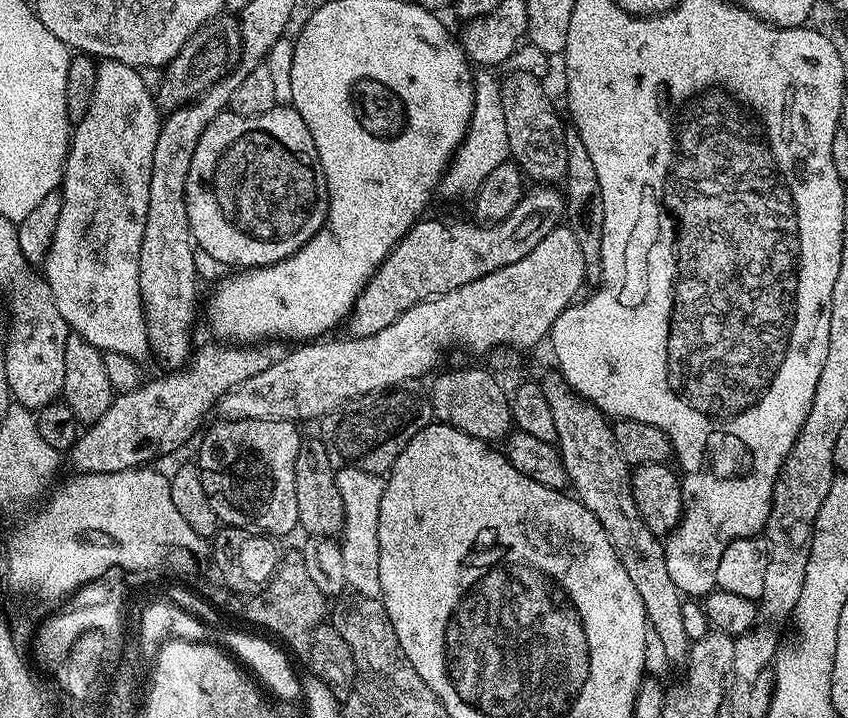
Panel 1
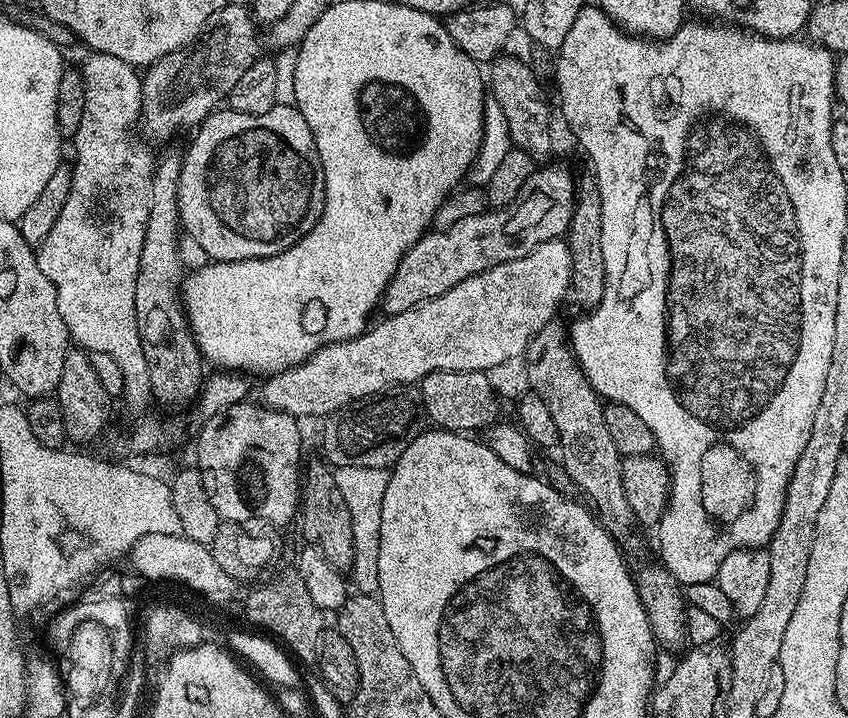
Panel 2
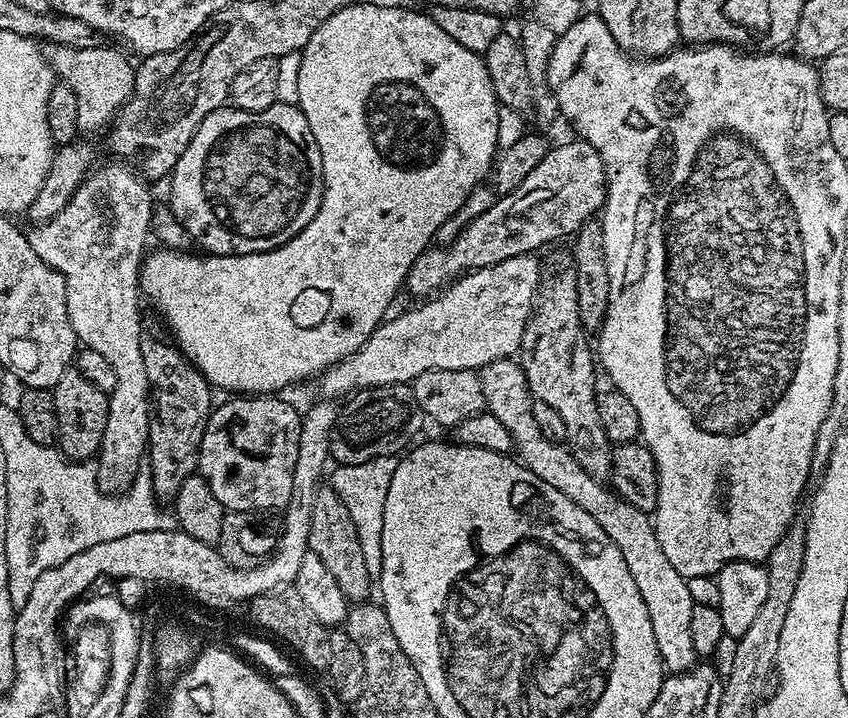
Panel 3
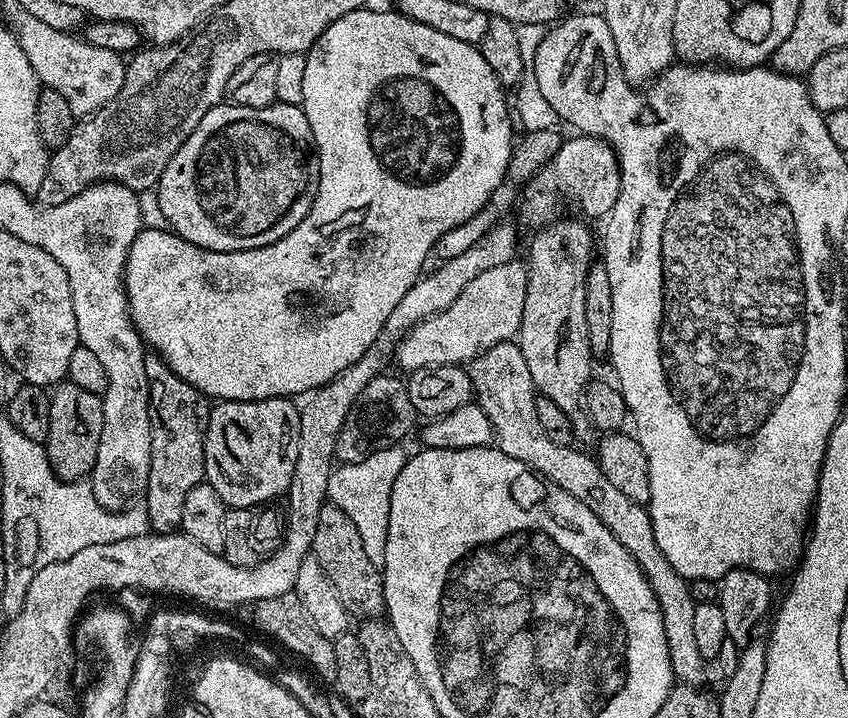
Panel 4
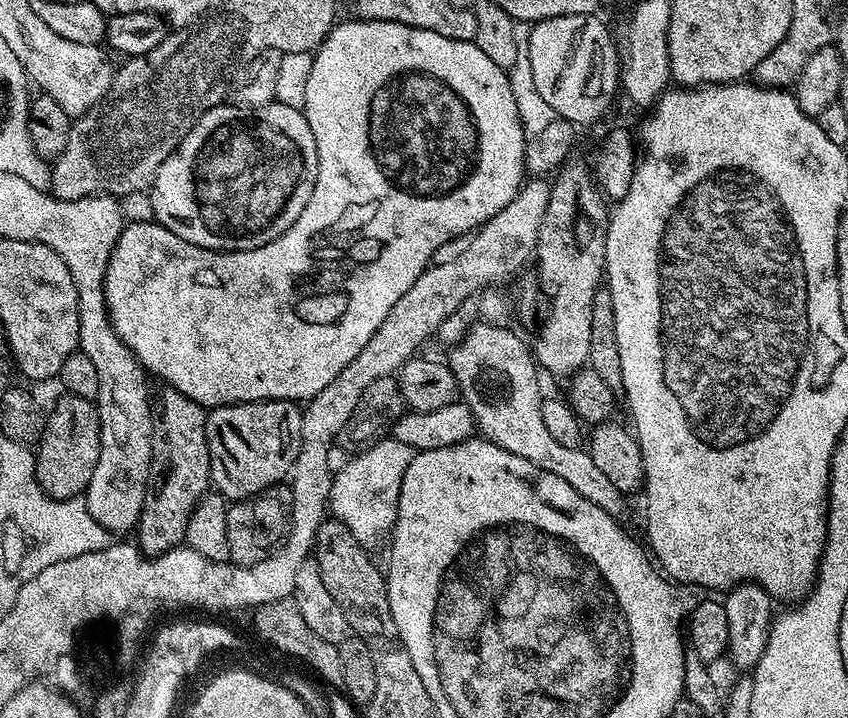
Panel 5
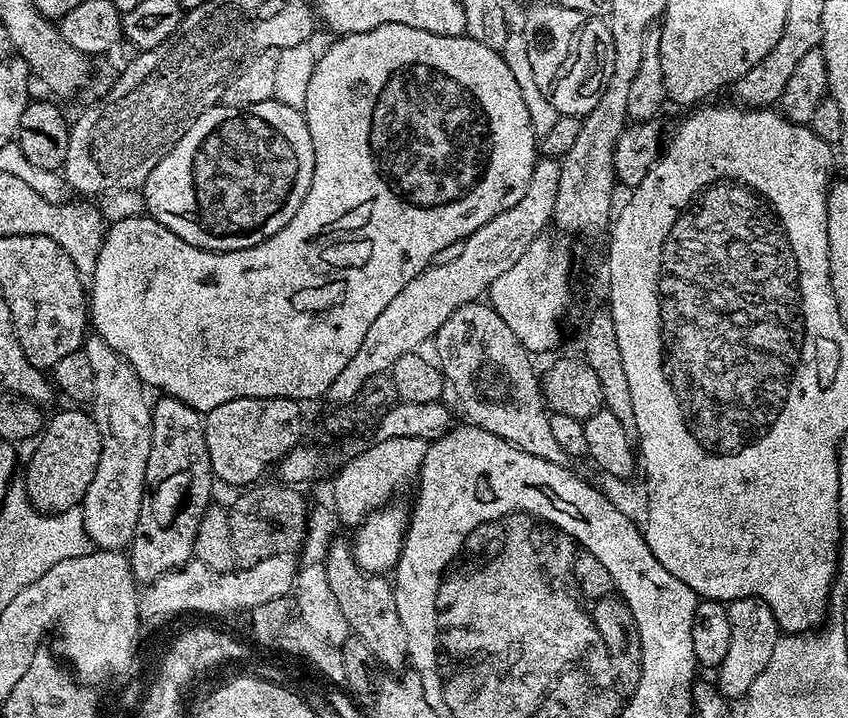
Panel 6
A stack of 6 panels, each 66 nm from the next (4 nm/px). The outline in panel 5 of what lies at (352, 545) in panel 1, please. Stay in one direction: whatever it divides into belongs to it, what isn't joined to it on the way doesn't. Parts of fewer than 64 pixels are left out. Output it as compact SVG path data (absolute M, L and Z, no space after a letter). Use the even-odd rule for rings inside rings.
M384 438L376 443L378 443L377 446L370 447L358 455L354 462L344 465L341 469L338 468L333 473L330 498L328 499L331 515L350 527L354 538L357 538L359 544L369 550L375 549L374 546L383 536L385 539L385 536L395 527L402 480L414 455L414 450L408 444L398 442L395 438Z

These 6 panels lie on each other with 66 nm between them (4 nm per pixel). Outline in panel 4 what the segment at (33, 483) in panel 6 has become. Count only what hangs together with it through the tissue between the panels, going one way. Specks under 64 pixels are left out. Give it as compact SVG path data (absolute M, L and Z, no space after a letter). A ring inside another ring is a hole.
M70 382L55 385L50 396L50 434L46 447L48 461L61 480L82 480L91 473L98 458L98 442L102 442L103 421L104 401L101 397Z

